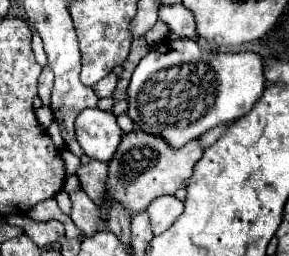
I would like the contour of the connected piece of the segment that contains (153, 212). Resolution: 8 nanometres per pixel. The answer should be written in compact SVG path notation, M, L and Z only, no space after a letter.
M162 195L158 199L154 199L146 213L150 215L150 227L154 235L160 235L162 231L166 231L176 219L178 215L184 211L184 203L180 199L176 199L174 195Z

